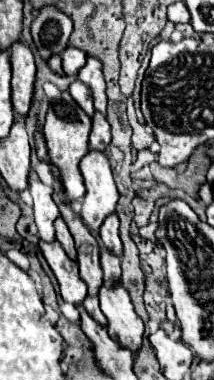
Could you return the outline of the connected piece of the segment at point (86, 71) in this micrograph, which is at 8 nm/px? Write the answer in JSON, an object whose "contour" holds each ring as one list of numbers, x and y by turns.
{"contour":[[88,56,86,64,78,70,78,80,88,84,92,88,94,96,94,108,98,112,106,112,106,82,102,74,102,62,96,56]]}

